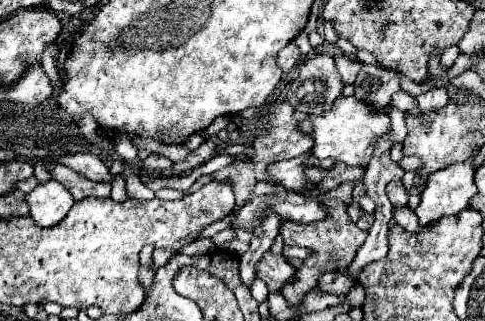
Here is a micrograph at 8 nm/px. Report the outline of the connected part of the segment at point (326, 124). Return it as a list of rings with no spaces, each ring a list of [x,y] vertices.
[[[355,95],[351,97],[339,97],[339,101],[335,101],[333,109],[327,111],[325,115],[319,117],[309,117],[313,123],[313,133],[311,137],[315,139],[315,145],[311,149],[311,153],[317,159],[335,159],[335,161],[343,161],[351,167],[367,167],[371,157],[373,157],[373,149],[377,145],[377,141],[385,135],[391,133],[391,117],[389,117],[391,107],[385,107],[381,111],[375,111],[369,107],[367,101],[357,99]]]

